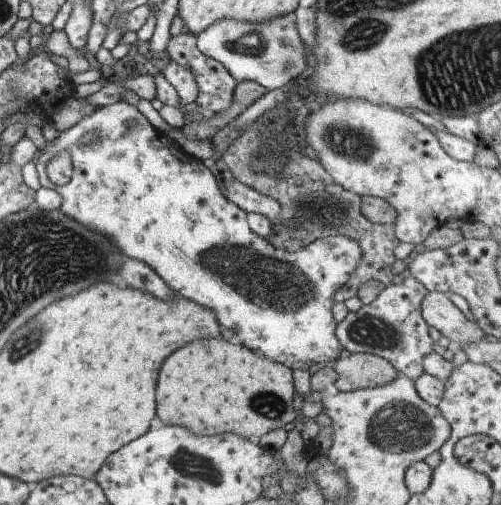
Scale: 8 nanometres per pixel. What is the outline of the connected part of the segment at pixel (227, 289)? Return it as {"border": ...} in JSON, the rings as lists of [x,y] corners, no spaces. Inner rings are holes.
{"border":[[[124,101],[108,106],[101,106],[96,112],[84,117],[73,127],[59,132],[59,137],[44,151],[39,152],[35,162],[40,184],[43,188],[59,193],[62,199],[60,210],[67,215],[68,218],[75,220],[91,231],[106,236],[114,247],[119,249],[125,257],[144,261],[159,274],[159,277],[163,279],[175,294],[180,294],[199,305],[211,308],[216,313],[221,328],[234,331],[234,335],[237,335],[241,345],[245,346],[249,351],[252,351],[256,356],[270,359],[272,362],[279,362],[283,365],[293,363],[296,367],[307,363],[307,361],[312,361],[312,363],[323,363],[323,361],[334,362],[346,353],[341,342],[337,339],[335,330],[338,323],[335,321],[331,309],[333,309],[333,304],[335,303],[335,292],[349,281],[349,278],[361,261],[362,249],[354,239],[349,239],[347,236],[341,234],[338,236],[330,236],[315,240],[307,247],[297,249],[297,253],[289,250],[284,251],[283,248],[276,248],[265,236],[253,233],[246,218],[247,212],[237,207],[224,196],[213,173],[203,164],[203,161],[189,155],[181,146],[175,145],[165,133],[155,128],[146,119],[136,106]],[[133,120],[137,121],[137,125],[135,125],[135,129],[130,129],[127,127],[127,123]],[[89,132],[93,132],[98,139],[91,144],[82,144],[81,138]],[[63,152],[68,153],[73,158],[75,185],[58,186],[47,177],[46,165]]]}

